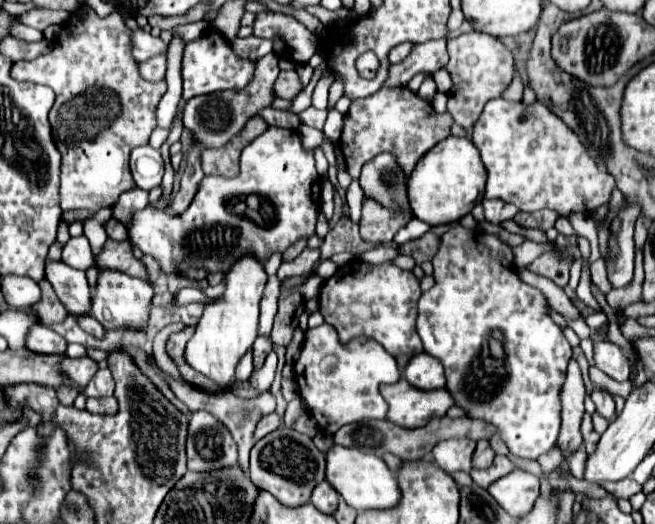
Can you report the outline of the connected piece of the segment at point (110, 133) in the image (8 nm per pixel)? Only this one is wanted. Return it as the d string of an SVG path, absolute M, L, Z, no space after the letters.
M88 11L86 19L72 17L54 49L34 61L16 61L12 77L42 83L56 93L52 107L52 135L62 153L62 211L112 207L120 193L134 187L128 159L130 151L148 143L156 127L156 107L166 93L166 83L150 83L140 77L132 57L132 31L118 13L98 17Z

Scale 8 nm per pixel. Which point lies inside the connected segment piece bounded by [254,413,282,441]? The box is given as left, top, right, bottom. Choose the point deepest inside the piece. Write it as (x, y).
(267, 424)

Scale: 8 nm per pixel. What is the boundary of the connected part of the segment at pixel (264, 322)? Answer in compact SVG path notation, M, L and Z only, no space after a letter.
M268 277L264 297L260 301L260 335L270 335L272 323L276 317L278 309L278 295L280 295L280 279L278 277Z

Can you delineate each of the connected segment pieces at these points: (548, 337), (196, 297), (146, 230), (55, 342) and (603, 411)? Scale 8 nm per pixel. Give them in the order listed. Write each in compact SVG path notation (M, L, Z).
M456 223L454 227L450 227L442 235L440 251L436 253L436 257L432 259L432 263L434 263L434 279L436 279L436 285L430 291L422 293L422 297L418 301L418 323L416 323L416 329L418 329L418 335L422 337L424 351L430 353L430 355L434 355L434 357L438 357L442 361L444 371L446 371L446 389L452 393L456 405L462 407L462 409L466 409L470 417L482 419L486 423L496 425L500 429L500 437L508 445L510 453L514 453L518 457L538 459L540 455L552 451L556 447L556 441L558 441L558 427L560 427L560 389L562 389L562 383L566 379L566 365L568 365L568 359L572 355L572 347L566 341L562 329L552 321L548 299L542 295L542 291L530 287L528 283L524 283L520 279L520 275L518 275L518 271L514 267L512 247L506 245L494 233L484 233L480 229L466 229L464 225Z
M186 287L186 289L182 289L182 293L180 293L180 299L176 299L176 305L188 305L188 303L194 303L194 301L202 301L202 303L208 303L210 299L202 293L202 291L198 291L198 289L192 289L192 287Z
M270 127L242 151L238 177L204 177L190 209L178 217L170 217L154 207L144 207L136 211L126 227L128 241L134 247L138 247L144 255L152 255L166 273L180 271L192 279L202 279L204 275L208 275L208 271L226 273L232 267L232 263L244 253L254 253L260 261L266 261L270 253L286 251L300 237L314 235L318 217L318 195L320 177L314 167L312 151L304 151L298 133L290 129Z
M36 323L28 335L26 347L34 353L64 353L66 351L66 339L58 333L54 333L50 327L44 327L42 323Z
M596 389L596 391L592 391L590 397L592 397L594 405L596 405L596 411L602 417L606 417L608 421L612 421L614 419L614 397L612 397L612 393L608 393L604 389Z

